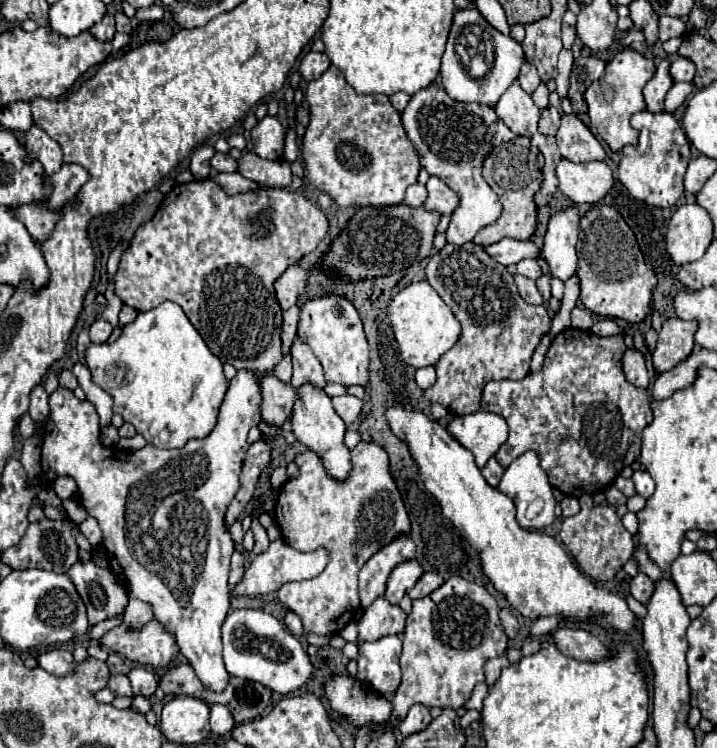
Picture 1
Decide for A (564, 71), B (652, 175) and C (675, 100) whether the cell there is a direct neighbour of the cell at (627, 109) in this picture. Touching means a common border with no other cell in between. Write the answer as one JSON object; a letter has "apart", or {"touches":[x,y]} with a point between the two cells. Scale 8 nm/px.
{"A":"apart","B":{"touches":[635,129]},"C":"apart"}

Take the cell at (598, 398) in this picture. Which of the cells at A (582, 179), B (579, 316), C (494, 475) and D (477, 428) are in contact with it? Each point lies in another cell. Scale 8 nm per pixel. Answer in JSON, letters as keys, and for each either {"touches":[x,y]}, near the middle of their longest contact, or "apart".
{"A":"apart","B":{"touches":[580,329]},"C":{"touches":[499,462]},"D":{"touches":[505,421]}}

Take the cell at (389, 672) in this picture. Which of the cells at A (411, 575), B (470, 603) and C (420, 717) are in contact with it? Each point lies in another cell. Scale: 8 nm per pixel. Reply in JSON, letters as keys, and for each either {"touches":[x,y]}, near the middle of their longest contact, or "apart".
{"A":"apart","B":{"touches":[399,663]},"C":"apart"}

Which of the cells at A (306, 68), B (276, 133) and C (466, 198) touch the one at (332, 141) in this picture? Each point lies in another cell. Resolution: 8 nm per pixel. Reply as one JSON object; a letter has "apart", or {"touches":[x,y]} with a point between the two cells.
{"A":{"touches":[321,74]},"B":"apart","C":{"touches":[409,140]}}

